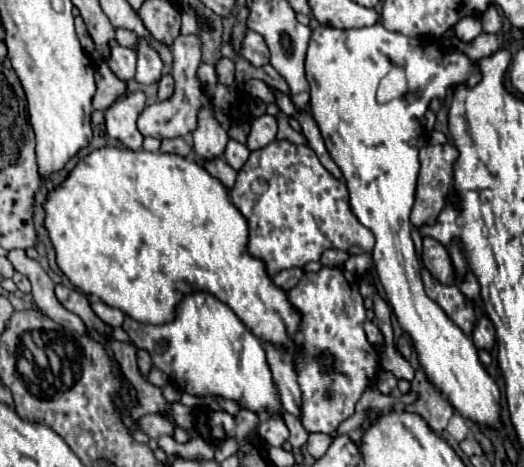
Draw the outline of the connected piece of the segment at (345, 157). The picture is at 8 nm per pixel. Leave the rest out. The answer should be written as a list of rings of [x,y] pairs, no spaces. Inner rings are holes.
[[[377,22],[359,30],[339,30],[333,26],[315,28],[305,70],[311,84],[311,116],[321,130],[329,154],[343,172],[353,214],[375,234],[375,248],[371,254],[379,282],[383,284],[397,322],[413,340],[427,380],[463,418],[501,430],[499,386],[483,368],[475,344],[445,316],[441,306],[425,294],[409,222],[419,172],[419,148],[425,144],[419,140],[423,136],[421,118],[429,102],[433,98],[445,98],[455,84],[477,84],[481,76],[475,62],[465,54],[449,52],[433,40],[389,32]],[[393,50],[397,50],[397,58],[391,56]],[[385,60],[391,66],[403,68],[407,92],[387,104],[377,104],[375,92],[379,80],[389,70],[389,66],[383,64]]]

